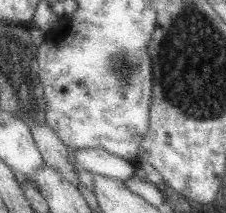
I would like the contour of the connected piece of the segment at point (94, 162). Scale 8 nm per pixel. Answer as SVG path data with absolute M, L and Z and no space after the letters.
M75 148L72 160L75 159L81 168L107 178L127 180L134 176L135 165L103 149Z

